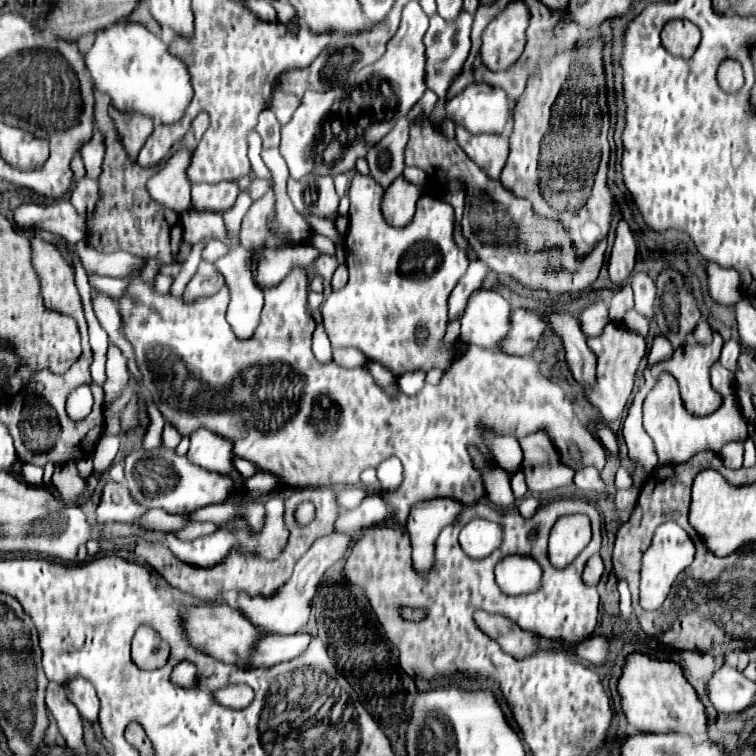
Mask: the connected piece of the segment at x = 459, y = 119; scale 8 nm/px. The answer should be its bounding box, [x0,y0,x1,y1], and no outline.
[447,82,511,134]

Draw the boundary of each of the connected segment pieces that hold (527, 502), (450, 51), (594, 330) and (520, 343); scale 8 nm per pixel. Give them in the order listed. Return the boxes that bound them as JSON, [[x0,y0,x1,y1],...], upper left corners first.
[[519,496,539,518],[423,12,473,98],[579,302,611,336],[499,308,547,356]]

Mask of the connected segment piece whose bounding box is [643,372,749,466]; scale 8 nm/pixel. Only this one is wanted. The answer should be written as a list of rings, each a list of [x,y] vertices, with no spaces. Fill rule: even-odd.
[[[663,372],[657,378],[657,384],[651,388],[651,392],[647,394],[647,398],[643,402],[643,426],[655,444],[655,454],[657,454],[661,466],[687,462],[691,456],[695,456],[697,452],[703,452],[703,450],[719,452],[721,446],[725,446],[727,442],[733,442],[733,440],[743,442],[749,434],[747,420],[743,418],[743,414],[739,410],[735,394],[731,394],[731,398],[723,398],[721,408],[715,410],[711,416],[697,418],[685,410],[681,396],[679,396],[677,382],[667,372]]]

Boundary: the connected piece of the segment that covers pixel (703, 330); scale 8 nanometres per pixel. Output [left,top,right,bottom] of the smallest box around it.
[693,320,712,343]

